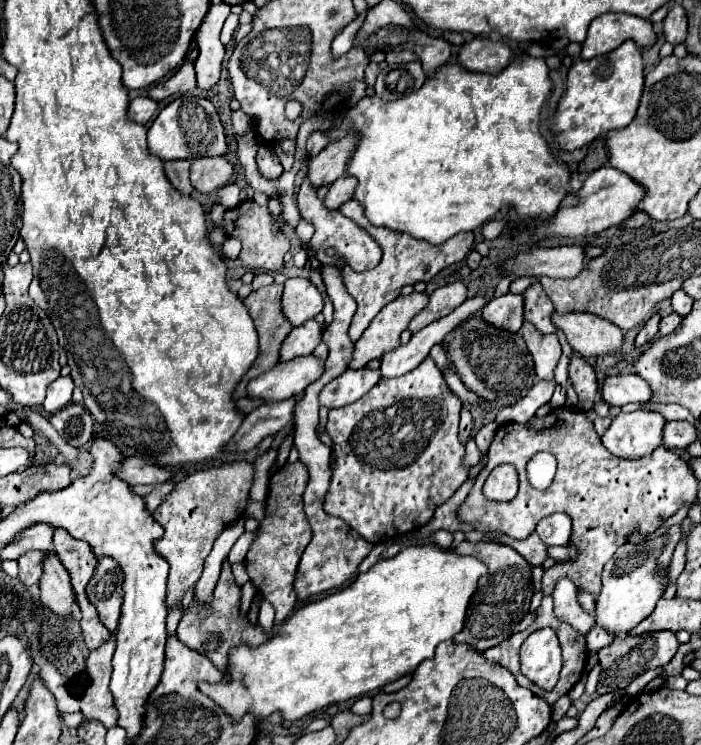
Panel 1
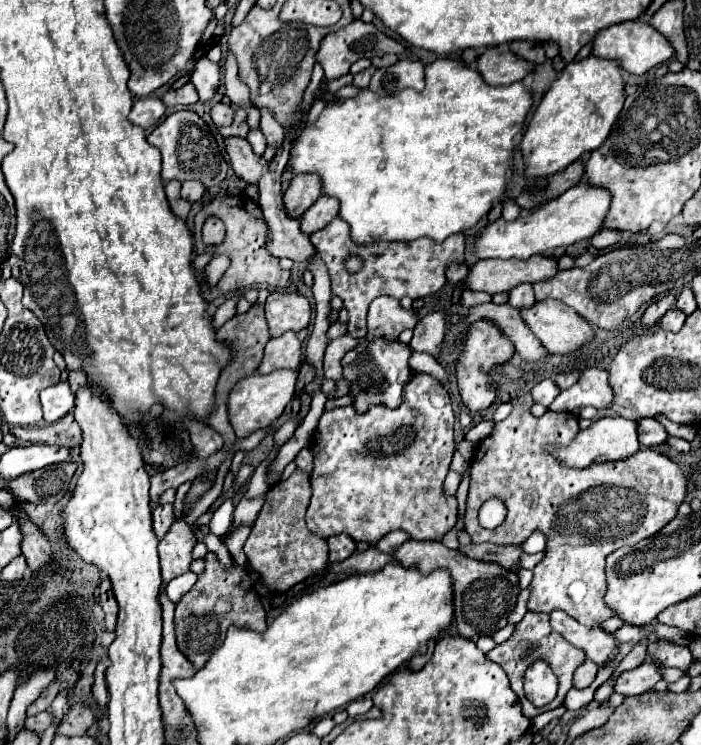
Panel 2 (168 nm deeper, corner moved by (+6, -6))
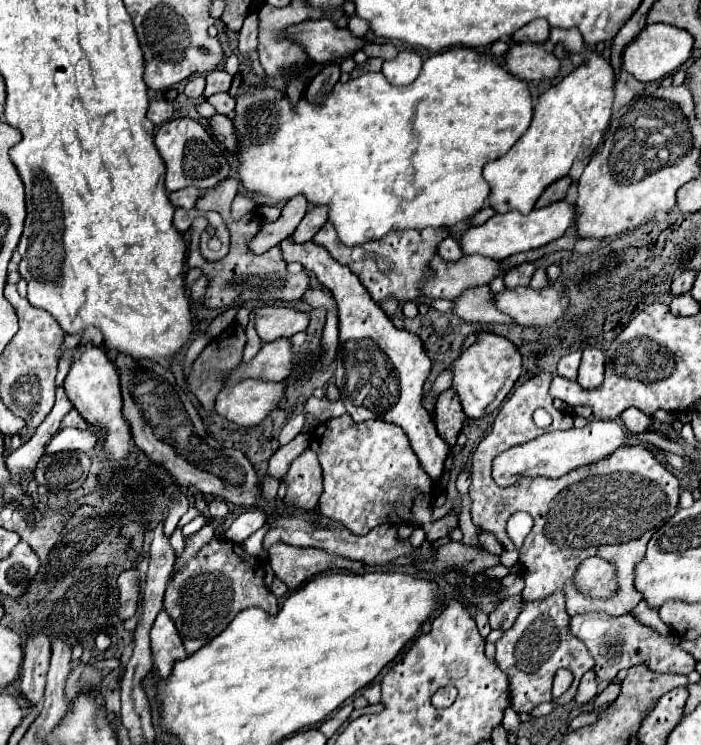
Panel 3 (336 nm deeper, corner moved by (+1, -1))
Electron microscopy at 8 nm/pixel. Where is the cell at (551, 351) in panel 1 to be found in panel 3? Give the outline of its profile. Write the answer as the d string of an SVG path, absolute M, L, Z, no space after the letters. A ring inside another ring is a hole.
M475 287L467 289L463 295L455 299L455 309L453 313L461 317L463 321L469 323L479 323L479 325L491 325L491 323L503 323L503 325L513 325L511 317L501 313L495 305L495 295L493 291L485 287Z

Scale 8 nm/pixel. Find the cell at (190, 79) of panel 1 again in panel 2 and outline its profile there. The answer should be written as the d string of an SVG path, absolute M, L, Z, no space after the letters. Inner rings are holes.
M192 82L184 84L180 90L174 90L174 92L166 92L164 94L164 104L166 106L190 106L190 104L196 104L198 102L198 94L196 94L196 88Z

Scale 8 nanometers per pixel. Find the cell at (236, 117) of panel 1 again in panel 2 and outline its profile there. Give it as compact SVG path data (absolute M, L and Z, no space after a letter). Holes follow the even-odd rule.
M216 104L212 110L210 110L210 116L212 116L212 122L216 126L228 126L232 122L232 116L234 116L234 110L226 104Z

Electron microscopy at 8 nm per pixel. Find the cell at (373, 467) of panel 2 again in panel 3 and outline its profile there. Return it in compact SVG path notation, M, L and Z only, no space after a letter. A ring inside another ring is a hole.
M341 415L335 419L329 419L321 425L317 425L313 433L313 443L309 445L323 467L323 495L319 499L319 509L325 517L333 521L341 521L351 533L355 535L367 535L371 529L379 525L417 525L427 533L427 541L437 541L441 537L447 537L453 529L457 529L457 513L449 511L445 517L433 521L433 503L435 503L435 483L431 477L427 477L425 469L419 465L419 459L415 457L409 437L399 429L395 423L387 423L383 419L371 419L363 423L351 421L351 417Z

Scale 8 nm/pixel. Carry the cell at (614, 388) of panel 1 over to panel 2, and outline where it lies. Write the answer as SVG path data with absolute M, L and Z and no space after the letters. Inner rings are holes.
M588 366L582 370L580 380L572 388L560 392L560 396L550 406L550 410L572 412L578 406L606 408L610 404L610 398L612 398L612 390L608 384L608 372Z

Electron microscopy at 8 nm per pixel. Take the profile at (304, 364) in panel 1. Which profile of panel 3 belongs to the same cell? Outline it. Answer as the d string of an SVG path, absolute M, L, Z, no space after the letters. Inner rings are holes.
M243 379L239 383L227 383L221 393L217 395L217 403L215 403L215 411L225 417L227 421L237 423L243 429L249 427L257 427L259 423L263 423L269 413L279 405L279 401L285 397L285 389L287 389L287 381L263 381L263 379Z

